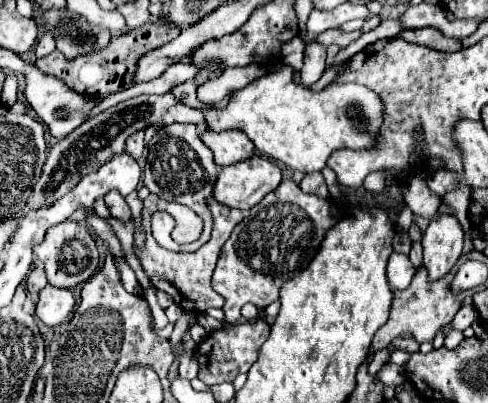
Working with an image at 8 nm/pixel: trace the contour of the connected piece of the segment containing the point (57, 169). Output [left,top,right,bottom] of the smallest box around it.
[29,93,205,209]

